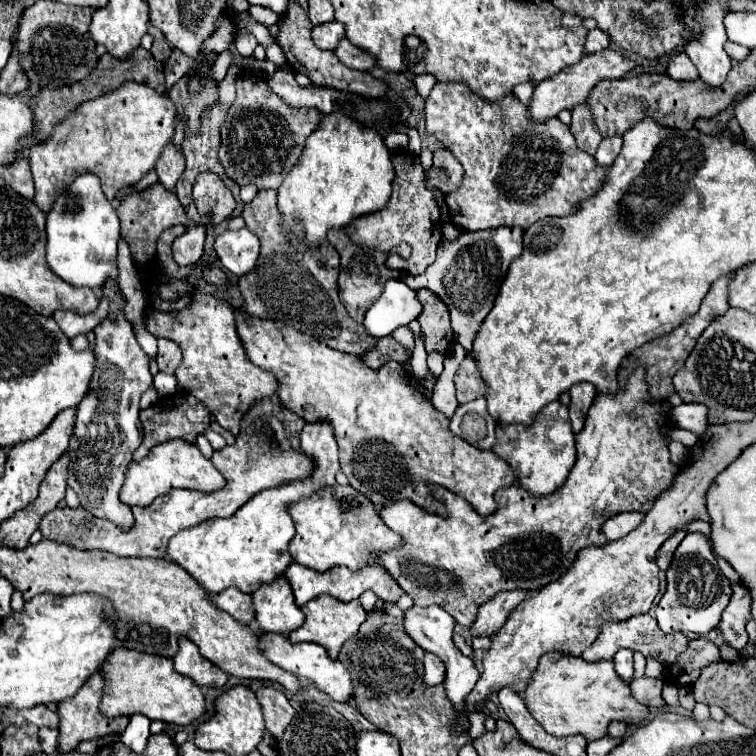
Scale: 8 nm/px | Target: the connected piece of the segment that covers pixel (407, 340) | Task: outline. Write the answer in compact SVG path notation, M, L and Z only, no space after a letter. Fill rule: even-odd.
M400 326L400 328L396 328L396 330L392 332L392 336L394 336L400 344L404 344L404 346L408 346L408 348L412 350L412 330L410 330L408 326Z

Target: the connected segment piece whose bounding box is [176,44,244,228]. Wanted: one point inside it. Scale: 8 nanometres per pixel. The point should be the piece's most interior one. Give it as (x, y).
(200, 149)

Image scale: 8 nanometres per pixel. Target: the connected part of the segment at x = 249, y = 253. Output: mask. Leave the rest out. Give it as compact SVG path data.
M246 228L226 230L214 242L214 250L222 266L234 276L244 276L248 270L254 268L258 258L258 246L258 238L252 236Z

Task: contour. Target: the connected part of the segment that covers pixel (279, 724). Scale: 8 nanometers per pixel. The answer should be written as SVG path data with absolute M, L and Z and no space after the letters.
M260 688L256 692L256 696L258 696L258 702L264 712L268 732L274 736L274 740L280 740L282 732L286 730L286 726L290 722L290 716L294 716L296 710L288 702L288 698L276 688Z

